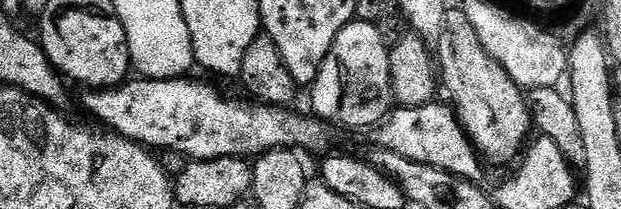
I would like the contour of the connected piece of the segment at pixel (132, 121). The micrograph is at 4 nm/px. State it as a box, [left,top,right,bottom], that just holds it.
[82,77,330,161]

